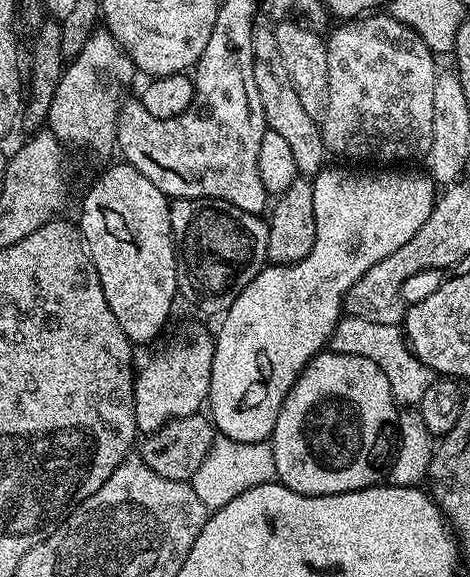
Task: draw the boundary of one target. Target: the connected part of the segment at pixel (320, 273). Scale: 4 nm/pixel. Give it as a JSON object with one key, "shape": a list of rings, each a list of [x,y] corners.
{"shape":[[[331,166],[319,170],[311,179],[314,188],[314,224],[316,225],[314,248],[310,248],[310,252],[305,258],[289,266],[265,265],[260,274],[254,276],[254,280],[250,280],[250,284],[246,284],[246,288],[242,288],[242,292],[234,300],[234,304],[230,304],[230,308],[225,310],[219,319],[219,322],[221,321],[220,331],[215,331],[214,334],[216,347],[214,348],[214,360],[210,368],[212,387],[208,390],[206,410],[210,415],[213,427],[225,437],[237,440],[252,440],[257,436],[271,435],[274,424],[278,420],[278,412],[284,403],[284,398],[290,392],[292,385],[298,380],[298,376],[304,371],[304,365],[329,345],[329,338],[334,332],[335,326],[341,320],[344,297],[347,296],[348,290],[354,288],[354,284],[358,280],[362,280],[364,273],[370,268],[374,268],[374,264],[386,260],[386,256],[390,256],[390,252],[398,252],[398,248],[402,248],[402,244],[406,244],[406,240],[410,240],[410,236],[414,236],[414,232],[418,232],[418,228],[422,228],[422,224],[426,224],[426,220],[430,220],[432,206],[438,197],[437,185],[432,181],[431,177],[425,176],[423,173],[421,173],[422,175],[403,174],[400,171],[403,169],[400,168],[384,168],[381,170],[376,168],[348,168],[352,170],[343,170],[340,166]]]}

